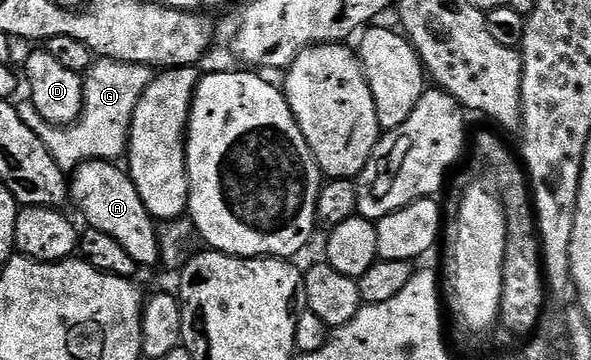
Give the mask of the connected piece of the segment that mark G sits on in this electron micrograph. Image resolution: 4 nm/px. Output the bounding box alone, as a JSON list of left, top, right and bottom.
[17,58,155,172]

